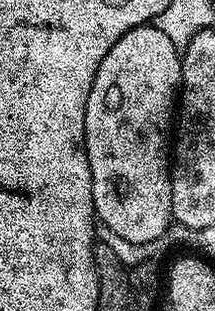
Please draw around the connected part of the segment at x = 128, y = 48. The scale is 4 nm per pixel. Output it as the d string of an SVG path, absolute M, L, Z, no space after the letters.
M156 24L137 25L111 51L107 51L107 59L99 63L99 71L95 75L95 83L91 83L91 95L87 99L85 108L85 150L87 159L91 167L91 183L93 184L93 207L95 217L98 222L101 221L117 237L122 237L125 241L130 241L133 247L140 247L143 243L162 240L171 226L173 208L171 207L171 191L173 190L173 179L171 176L171 134L175 129L175 106L179 101L179 90L181 88L181 53L163 31L157 29Z

